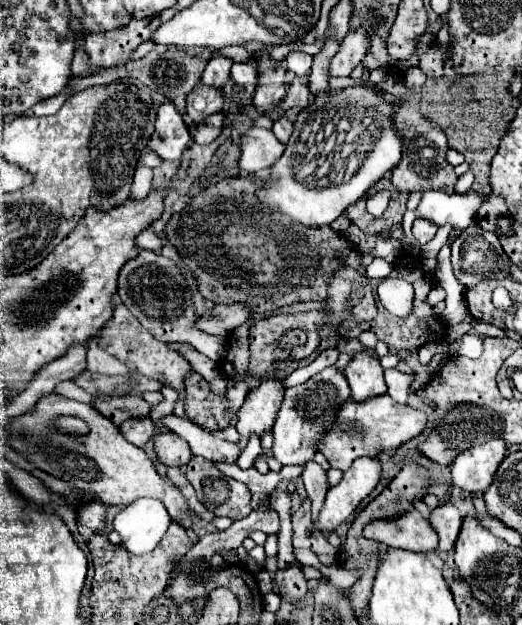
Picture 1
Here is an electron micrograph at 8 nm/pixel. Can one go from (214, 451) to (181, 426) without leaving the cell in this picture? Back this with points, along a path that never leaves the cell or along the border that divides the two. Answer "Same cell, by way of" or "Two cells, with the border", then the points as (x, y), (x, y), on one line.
Same cell, by way of (199, 442)

